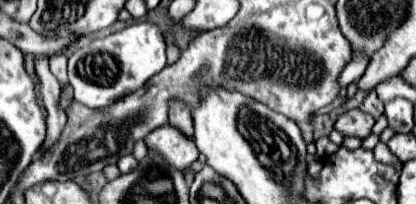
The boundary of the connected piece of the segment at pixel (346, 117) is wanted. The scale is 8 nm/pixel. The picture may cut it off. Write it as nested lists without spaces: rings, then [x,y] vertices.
[[[351,109],[347,113],[343,113],[337,123],[335,123],[335,129],[339,133],[343,133],[345,137],[359,137],[359,139],[365,139],[371,135],[371,127],[373,127],[375,119],[367,113],[363,113],[361,109]]]

